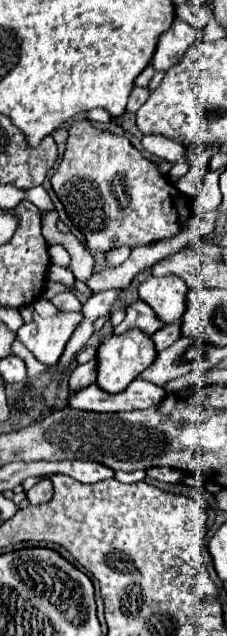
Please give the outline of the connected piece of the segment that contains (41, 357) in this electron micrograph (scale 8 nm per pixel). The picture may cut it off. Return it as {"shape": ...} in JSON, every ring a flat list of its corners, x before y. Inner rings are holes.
{"shape":[[38,299,34,303,34,319,18,329,18,341,22,341,34,357,44,365,56,365,66,341,82,321,82,313,58,311,50,301]]}

